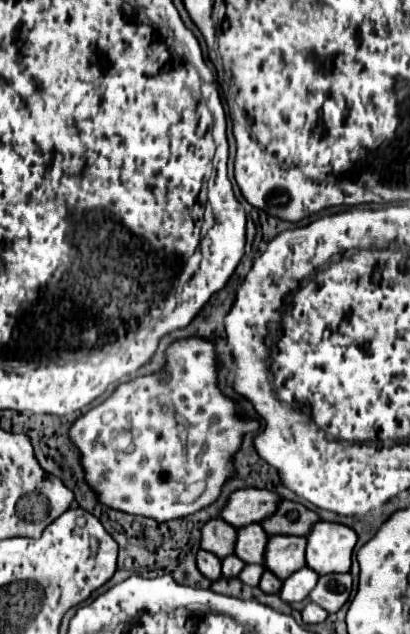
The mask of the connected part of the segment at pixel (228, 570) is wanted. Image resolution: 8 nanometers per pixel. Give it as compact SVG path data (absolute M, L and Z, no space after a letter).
M227 555L223 559L223 577L237 577L239 571L243 569L243 561L237 555Z

